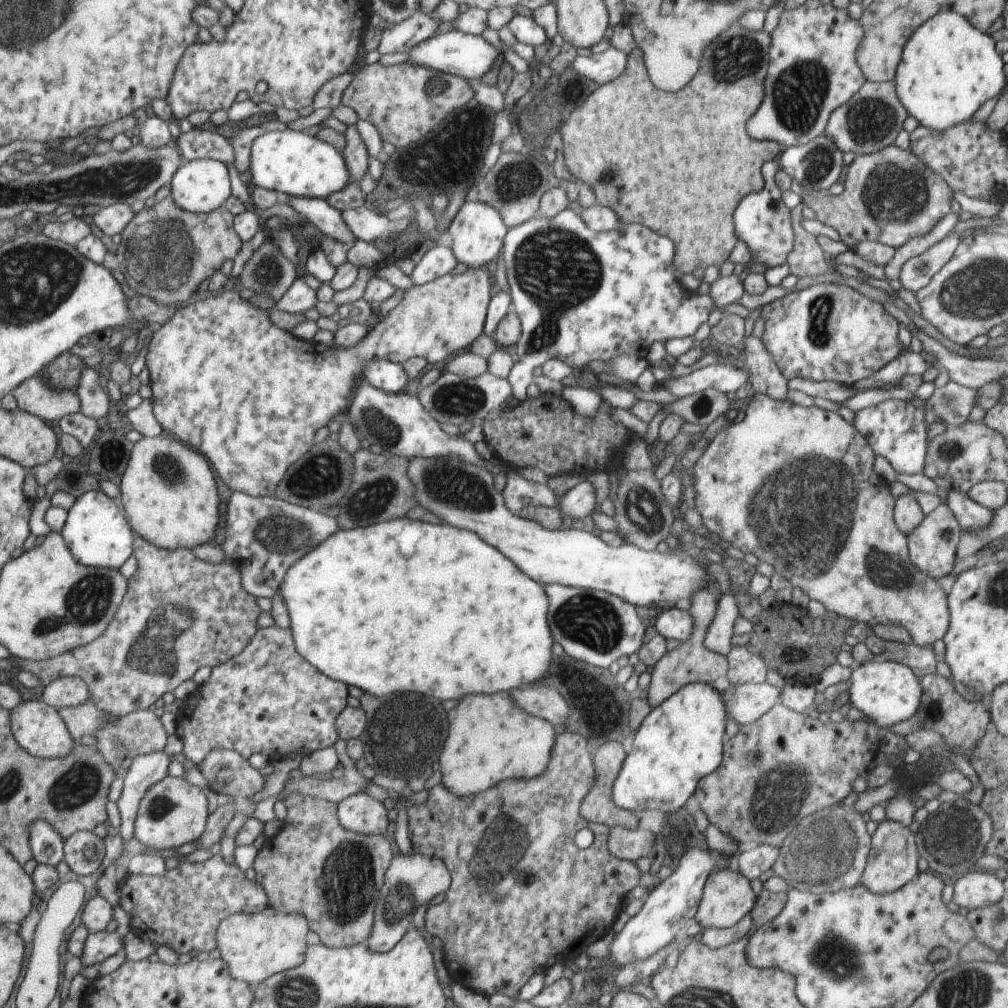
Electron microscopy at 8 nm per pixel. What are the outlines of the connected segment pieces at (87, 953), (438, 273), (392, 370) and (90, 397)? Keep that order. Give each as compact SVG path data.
M108 932L89 933L80 958L83 965L82 970L114 956L121 949L122 944L122 938L117 932L111 934Z
M436 245L422 256L410 278L415 285L423 285L452 273L458 263L450 247Z
M388 359L369 360L362 365L364 380L385 393L399 393L409 381L404 367Z
M85 366L81 372L77 390L81 402L81 413L95 421L108 414L110 398L106 387L98 382L98 372Z

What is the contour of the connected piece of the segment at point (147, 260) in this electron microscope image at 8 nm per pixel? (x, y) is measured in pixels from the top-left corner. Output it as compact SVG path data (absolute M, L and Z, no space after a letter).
M168 195L151 208L144 207L133 216L130 224L122 232L123 239L116 246L115 263L122 269L129 287L142 294L143 298L149 296L159 304L176 305L176 302L188 300L202 280L219 271L222 262L232 260L240 250L242 240L234 232L232 218L234 216L226 207L217 208L208 214L184 210Z

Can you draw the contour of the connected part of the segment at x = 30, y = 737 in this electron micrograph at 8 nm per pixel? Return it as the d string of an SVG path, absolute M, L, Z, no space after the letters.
M22 701L11 712L11 732L18 744L35 758L57 759L68 756L76 747L76 740L66 728L60 712L44 701Z

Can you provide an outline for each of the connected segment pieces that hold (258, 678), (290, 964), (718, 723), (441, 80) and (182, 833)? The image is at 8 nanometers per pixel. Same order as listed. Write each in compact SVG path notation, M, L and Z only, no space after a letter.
M273 625L256 632L251 643L239 655L212 668L209 679L182 699L176 713L176 735L182 739L184 756L196 765L216 749L236 751L245 759L252 754L263 754L271 761L298 750L310 754L318 749L333 747L339 739L335 722L348 706L348 696L346 683L328 678L300 656L290 627Z
M238 913L223 920L218 930L218 950L236 979L255 987L267 978L300 966L307 949L309 924L300 913Z
M694 681L679 688L662 704L651 709L638 727L632 750L626 755L613 784L613 803L619 810L640 812L647 808L662 810L666 815L682 808L692 794L698 792L700 780L712 774L723 757L724 730L728 719L722 694L711 683Z
M378 62L366 65L359 74L353 76L341 104L355 110L360 119L374 124L382 140L399 149L418 142L422 136L432 132L446 114L464 106L473 96L474 90L468 79L452 73L438 72L407 62L393 66L382 66Z
M168 775L153 784L142 797L135 820L134 845L144 845L150 849L170 850L190 844L200 838L206 826L208 800L198 786L188 784L183 777Z

